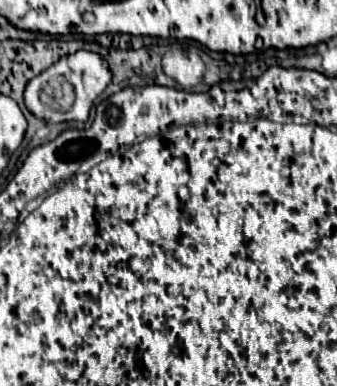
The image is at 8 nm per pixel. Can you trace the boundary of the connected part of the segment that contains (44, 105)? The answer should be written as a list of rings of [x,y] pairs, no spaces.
[[[78,50],[74,54],[62,56],[56,64],[34,76],[24,92],[26,108],[48,122],[86,122],[90,116],[92,102],[98,98],[98,94],[104,92],[104,88],[112,82],[112,70],[108,68],[108,62],[102,54],[90,52],[90,50]]]

